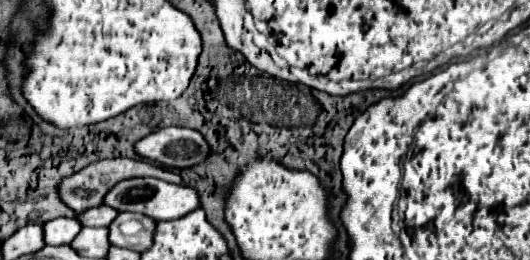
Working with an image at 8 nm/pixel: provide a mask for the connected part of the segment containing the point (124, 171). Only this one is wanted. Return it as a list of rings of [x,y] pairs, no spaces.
[[[112,158],[112,160],[100,160],[100,162],[94,162],[86,168],[82,168],[80,172],[76,172],[74,176],[66,178],[60,186],[60,194],[62,194],[62,200],[66,202],[66,206],[70,206],[76,214],[82,214],[86,212],[88,208],[94,208],[94,206],[100,206],[104,204],[104,198],[106,194],[122,180],[128,180],[128,178],[138,178],[138,176],[154,176],[154,178],[160,178],[160,180],[166,180],[166,182],[174,182],[174,184],[182,184],[182,178],[172,172],[172,170],[166,170],[158,164],[150,164],[146,160],[132,160],[132,158]]]

